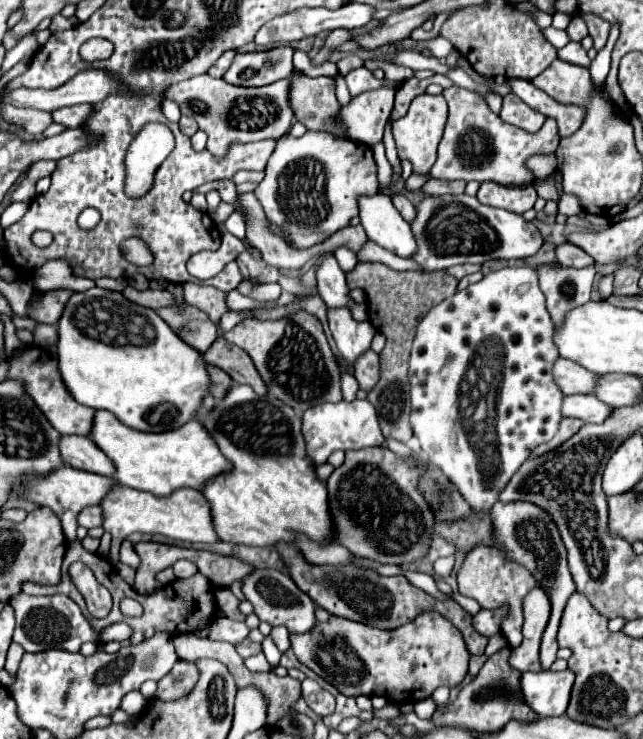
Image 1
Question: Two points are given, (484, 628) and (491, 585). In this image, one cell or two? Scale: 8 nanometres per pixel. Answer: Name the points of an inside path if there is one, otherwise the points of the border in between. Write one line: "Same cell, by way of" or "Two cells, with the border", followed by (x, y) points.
Two cells, with the border (481, 609), (490, 610), (497, 609), (498, 607), (505, 605), (509, 606), (509, 617), (504, 622), (501, 622), (501, 633)

